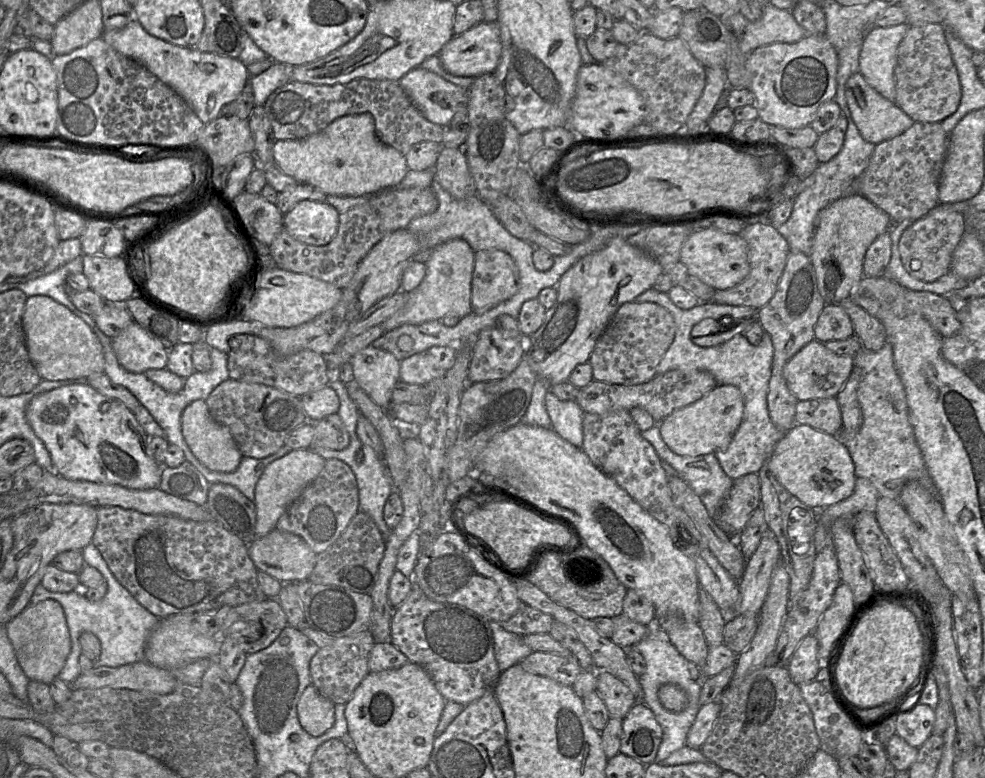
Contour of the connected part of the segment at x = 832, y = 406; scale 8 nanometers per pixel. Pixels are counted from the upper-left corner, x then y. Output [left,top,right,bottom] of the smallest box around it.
[795,397,842,435]

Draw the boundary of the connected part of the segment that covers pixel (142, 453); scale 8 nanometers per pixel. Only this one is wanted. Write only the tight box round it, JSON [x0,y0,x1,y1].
[26,384,162,490]

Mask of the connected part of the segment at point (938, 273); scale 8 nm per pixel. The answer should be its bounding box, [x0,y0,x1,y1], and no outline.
[899,204,966,282]

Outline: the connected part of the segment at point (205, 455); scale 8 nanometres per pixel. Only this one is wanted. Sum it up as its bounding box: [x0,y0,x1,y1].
[181,400,242,473]

